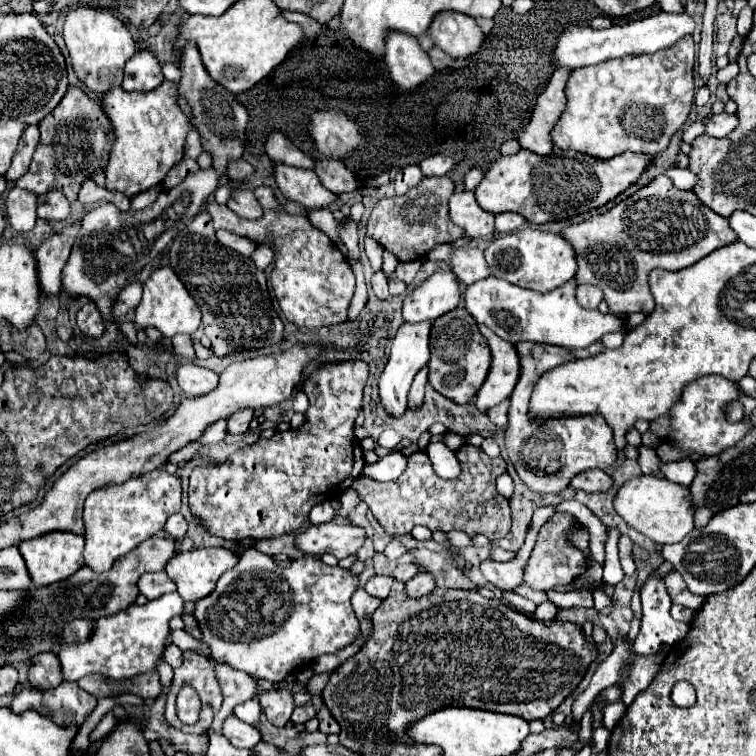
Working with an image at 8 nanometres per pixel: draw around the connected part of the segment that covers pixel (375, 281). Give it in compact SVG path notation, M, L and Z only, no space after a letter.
M376 272L374 276L372 276L372 290L374 290L374 294L380 298L380 300L386 300L390 294L388 294L388 282L386 282L386 278L384 278L384 274L382 272Z

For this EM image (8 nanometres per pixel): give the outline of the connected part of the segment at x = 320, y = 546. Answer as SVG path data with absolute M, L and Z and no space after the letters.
M320 524L310 526L306 532L296 536L296 546L310 556L322 556L324 552L334 554L338 560L356 554L366 540L366 530L352 524Z

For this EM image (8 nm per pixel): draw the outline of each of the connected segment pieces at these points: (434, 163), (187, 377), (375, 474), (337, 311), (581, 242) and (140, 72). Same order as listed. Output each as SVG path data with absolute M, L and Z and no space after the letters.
M444 154L430 156L420 162L424 176L446 176L454 166L456 166L456 160L452 156L444 156Z
M184 364L184 374L180 374L178 384L188 396L204 396L212 392L220 382L220 376L208 368L196 364Z
M392 450L388 456L380 458L378 464L366 466L364 476L370 476L374 480L390 482L390 480L396 480L404 472L406 462L408 462L408 458L402 454L402 450Z
M258 186L256 198L264 210L264 218L260 220L240 218L228 206L216 202L206 202L206 212L212 216L216 230L226 228L257 244L273 243L274 270L270 274L270 282L286 320L300 328L320 328L344 322L348 318L348 306L356 288L346 256L324 232L314 228L306 216L288 214L278 204L272 188Z
M662 174L656 176L650 184L642 186L636 194L628 196L626 200L610 208L608 212L594 214L592 218L580 224L572 224L564 228L562 238L568 240L576 252L576 262L578 262L578 270L574 276L576 284L594 284L602 288L604 300L608 302L610 312L616 316L626 316L632 312L650 314L654 310L654 298L650 296L650 288L648 288L648 274L652 268L664 268L676 272L696 264L710 252L738 240L726 218L704 206L692 190L674 188L672 182Z
M140 50L134 54L134 58L124 68L124 90L152 90L158 88L164 82L162 68L156 60L156 56L148 50Z

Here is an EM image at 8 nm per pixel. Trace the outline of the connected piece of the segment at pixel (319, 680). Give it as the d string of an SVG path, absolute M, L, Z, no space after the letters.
M332 672L314 674L314 676L306 682L306 692L308 692L308 694L312 694L312 696L320 696L320 694L322 694L322 690L324 690L324 686L326 686L326 684L328 684L328 680L330 680L330 674L332 674Z

